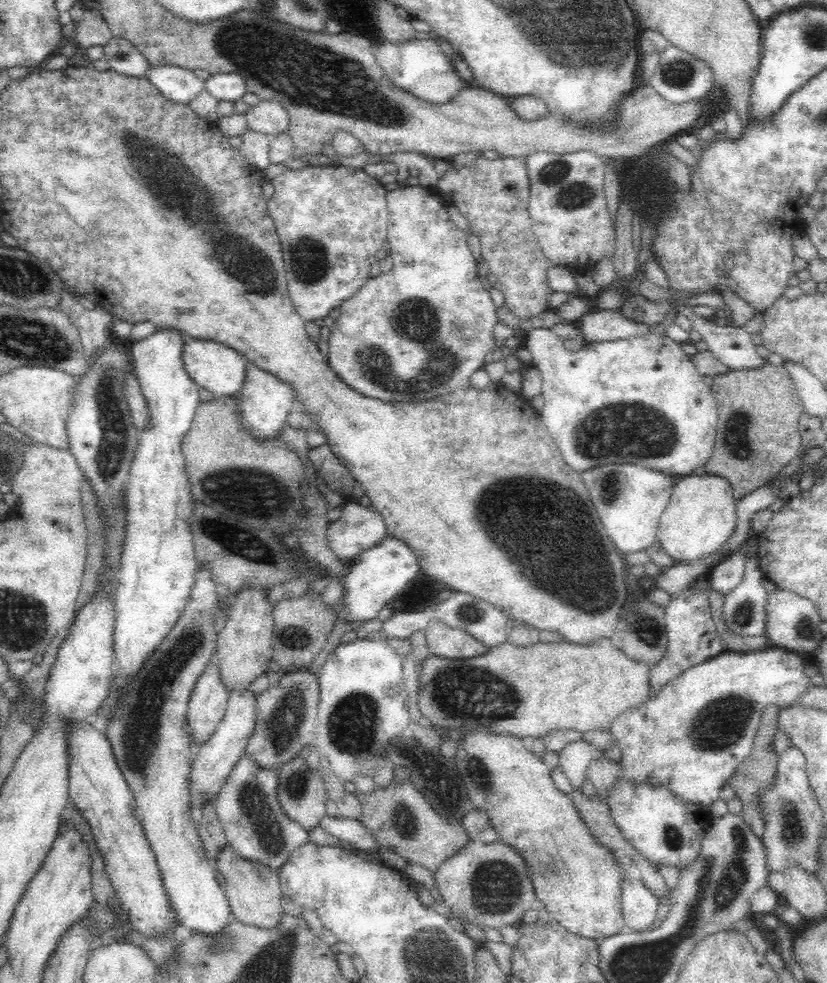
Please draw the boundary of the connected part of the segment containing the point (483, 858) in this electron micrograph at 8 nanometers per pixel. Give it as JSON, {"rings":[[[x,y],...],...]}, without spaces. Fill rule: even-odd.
{"rings":[[[471,840],[460,849],[460,852],[457,852],[452,858],[448,858],[438,868],[434,877],[438,881],[438,891],[444,896],[444,902],[451,908],[451,911],[461,914],[463,918],[478,926],[484,923],[496,928],[503,924],[514,926],[522,919],[526,911],[540,904],[536,896],[536,887],[534,887],[532,867],[530,867],[528,859],[516,847],[502,840],[492,844]]]}

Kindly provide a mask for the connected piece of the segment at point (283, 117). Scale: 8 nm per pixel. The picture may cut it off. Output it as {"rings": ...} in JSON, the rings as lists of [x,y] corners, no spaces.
{"rings":[[[260,99],[260,102],[245,114],[245,119],[247,126],[272,136],[287,133],[291,127],[291,112],[282,101],[276,99]]]}

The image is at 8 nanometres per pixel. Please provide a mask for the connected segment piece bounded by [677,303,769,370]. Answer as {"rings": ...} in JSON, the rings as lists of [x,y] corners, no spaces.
{"rings":[[[684,303],[677,307],[680,312],[692,319],[693,328],[701,334],[708,349],[731,370],[758,370],[769,363],[768,359],[758,355],[756,346],[752,344],[751,334],[742,327],[734,327],[728,322],[715,319],[702,319],[696,316],[691,307],[686,307]]]}

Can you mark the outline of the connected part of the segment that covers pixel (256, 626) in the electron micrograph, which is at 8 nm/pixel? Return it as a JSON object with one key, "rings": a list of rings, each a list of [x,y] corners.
{"rings":[[[244,590],[237,592],[227,626],[219,635],[216,645],[218,678],[223,691],[230,695],[244,692],[268,670],[271,658],[271,640],[273,636],[273,606],[264,592]]]}

